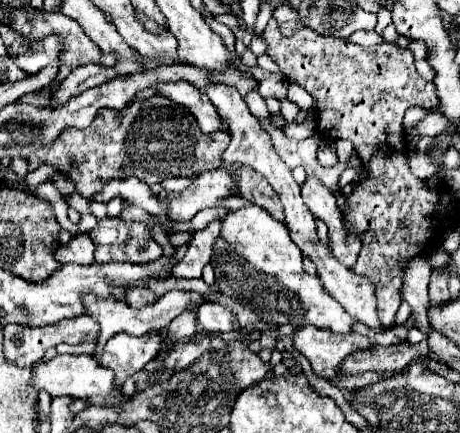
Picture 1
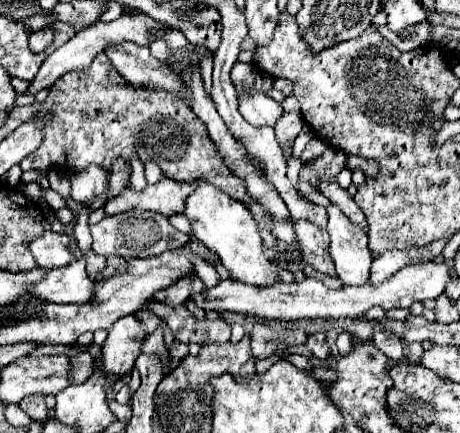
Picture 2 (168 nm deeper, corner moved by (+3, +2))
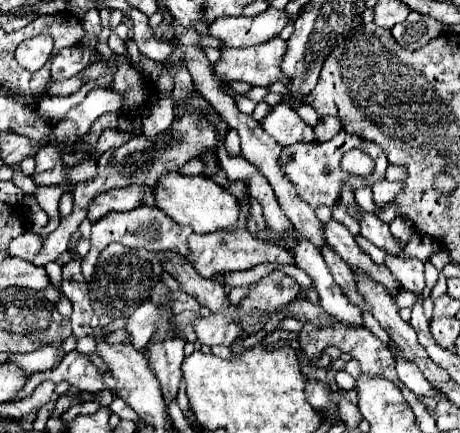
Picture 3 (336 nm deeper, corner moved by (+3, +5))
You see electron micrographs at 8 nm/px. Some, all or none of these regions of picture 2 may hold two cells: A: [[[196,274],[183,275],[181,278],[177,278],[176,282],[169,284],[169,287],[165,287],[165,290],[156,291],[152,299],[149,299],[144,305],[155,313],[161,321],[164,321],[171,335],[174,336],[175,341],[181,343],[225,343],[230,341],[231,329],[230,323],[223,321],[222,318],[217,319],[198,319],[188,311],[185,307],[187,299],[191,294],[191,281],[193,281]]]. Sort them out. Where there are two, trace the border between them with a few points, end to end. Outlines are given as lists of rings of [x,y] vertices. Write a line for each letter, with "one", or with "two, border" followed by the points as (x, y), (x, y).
A: two, border (152, 299), (161, 300), (173, 306), (184, 304)

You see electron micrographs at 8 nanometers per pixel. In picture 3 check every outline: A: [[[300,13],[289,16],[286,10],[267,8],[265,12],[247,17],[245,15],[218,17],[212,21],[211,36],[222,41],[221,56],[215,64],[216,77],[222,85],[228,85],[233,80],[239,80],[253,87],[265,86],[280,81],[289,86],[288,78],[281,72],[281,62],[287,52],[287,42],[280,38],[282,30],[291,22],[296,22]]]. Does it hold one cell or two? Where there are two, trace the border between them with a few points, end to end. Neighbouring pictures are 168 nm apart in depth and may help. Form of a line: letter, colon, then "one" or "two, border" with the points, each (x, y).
A: two, border (278, 36), (272, 37), (263, 43), (256, 43), (247, 47), (222, 47)

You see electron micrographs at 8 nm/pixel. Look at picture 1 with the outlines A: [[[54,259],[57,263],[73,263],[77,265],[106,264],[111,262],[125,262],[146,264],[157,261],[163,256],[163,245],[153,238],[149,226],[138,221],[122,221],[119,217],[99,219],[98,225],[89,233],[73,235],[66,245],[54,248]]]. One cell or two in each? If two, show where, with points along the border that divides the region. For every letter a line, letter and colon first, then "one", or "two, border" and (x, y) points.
A: two, border (87, 233), (93, 242), (93, 259), (95, 261)

